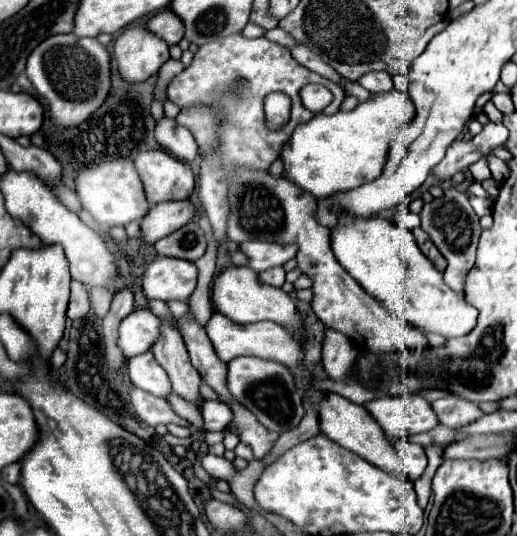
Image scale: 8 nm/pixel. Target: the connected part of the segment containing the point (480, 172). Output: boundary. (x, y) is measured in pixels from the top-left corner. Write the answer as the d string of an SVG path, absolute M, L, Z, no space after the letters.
M484 161L474 163L474 165L470 167L470 173L472 173L474 181L478 181L478 183L482 183L482 181L486 181L486 179L492 177L492 175L490 175L490 169L488 169L488 165L486 165Z

